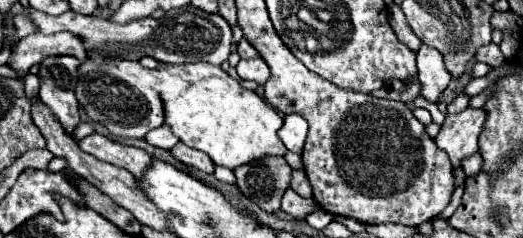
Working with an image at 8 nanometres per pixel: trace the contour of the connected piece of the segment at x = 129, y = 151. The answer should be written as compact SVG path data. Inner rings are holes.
M98 132L90 134L90 140L80 140L78 146L82 152L92 154L102 162L126 168L134 176L142 176L142 168L146 168L146 164L150 164L152 160L148 152L134 146L126 146L118 140L110 140L108 136L102 136Z

